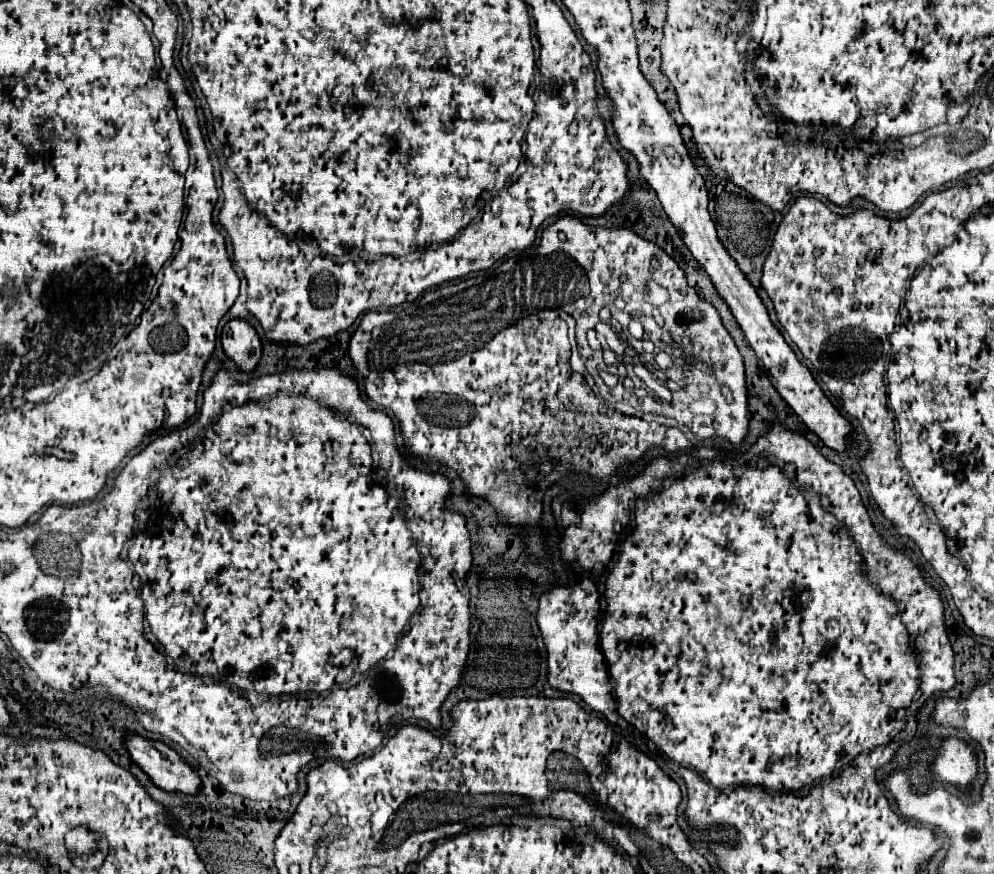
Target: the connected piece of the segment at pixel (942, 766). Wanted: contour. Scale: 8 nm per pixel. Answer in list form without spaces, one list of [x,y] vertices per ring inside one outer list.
[[[948,738],[942,746],[942,754],[934,762],[934,778],[966,788],[976,776],[976,756],[974,750],[958,740]]]

